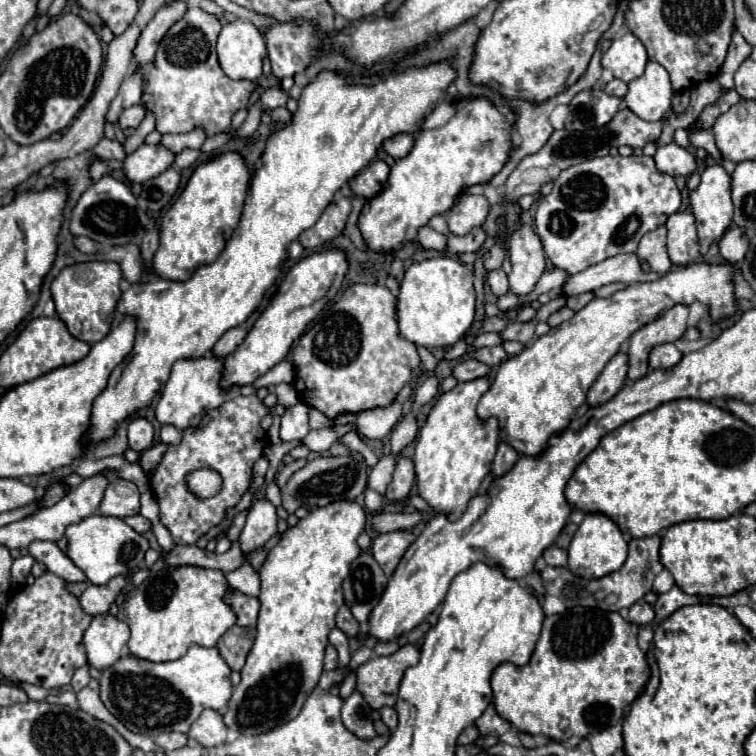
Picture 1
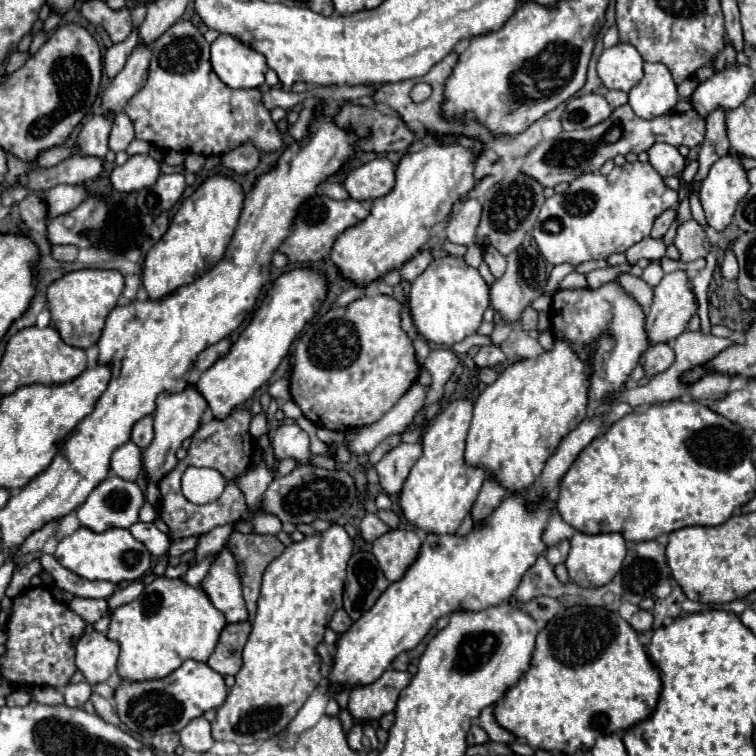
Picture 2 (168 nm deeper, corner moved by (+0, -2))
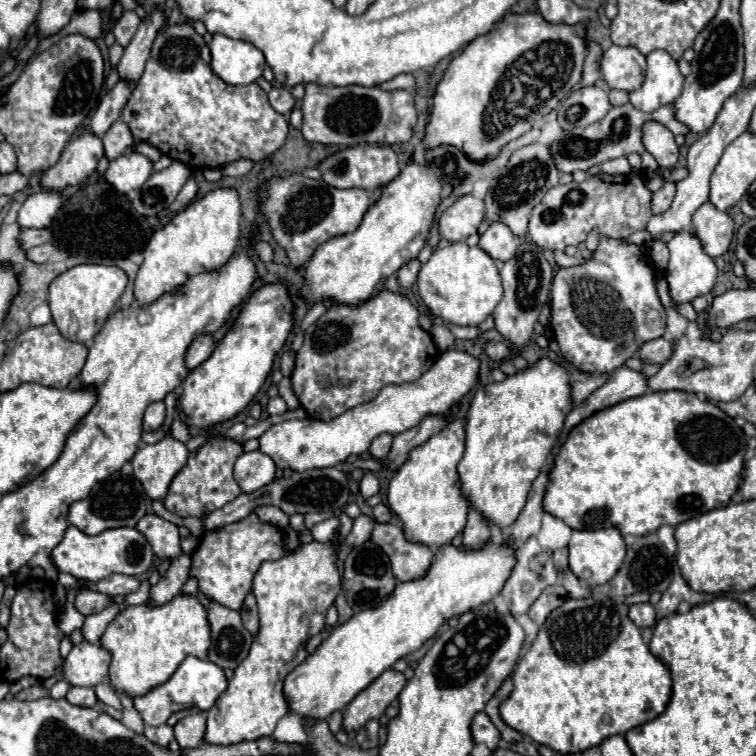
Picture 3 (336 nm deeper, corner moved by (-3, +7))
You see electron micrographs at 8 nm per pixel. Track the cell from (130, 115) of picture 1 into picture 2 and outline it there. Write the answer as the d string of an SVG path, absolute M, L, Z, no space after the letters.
M119 112L113 118L113 130L111 130L111 136L109 136L109 148L113 152L125 150L133 138L135 138L133 122L129 120L129 116L125 112Z

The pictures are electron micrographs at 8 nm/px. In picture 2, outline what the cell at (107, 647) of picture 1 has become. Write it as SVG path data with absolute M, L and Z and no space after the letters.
M91 630L83 634L75 646L75 664L85 674L85 680L93 686L97 682L109 680L117 668L119 644L107 634Z

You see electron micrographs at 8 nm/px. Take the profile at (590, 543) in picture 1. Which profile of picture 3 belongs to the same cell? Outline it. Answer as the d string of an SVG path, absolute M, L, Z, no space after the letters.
M616 527L598 529L598 531L572 531L572 539L568 543L568 549L570 549L572 573L588 587L608 583L622 567L622 561L626 555L626 543Z

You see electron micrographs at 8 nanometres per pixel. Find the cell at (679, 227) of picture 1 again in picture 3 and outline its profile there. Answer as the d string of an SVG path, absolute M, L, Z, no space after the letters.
M704 203L692 217L692 231L696 231L708 255L720 257L732 243L734 221L728 213L718 211L712 203Z

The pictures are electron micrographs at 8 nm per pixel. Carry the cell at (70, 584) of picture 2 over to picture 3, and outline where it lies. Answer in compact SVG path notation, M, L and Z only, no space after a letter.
M110 575L106 579L102 579L100 583L84 583L84 581L80 581L80 583L92 591L98 591L98 593L104 593L110 597L128 595L128 593L138 591L138 587L140 587L140 581L130 575Z

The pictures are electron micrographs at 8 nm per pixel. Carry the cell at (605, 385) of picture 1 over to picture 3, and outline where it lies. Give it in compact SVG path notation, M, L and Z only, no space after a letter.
M600 237L592 259L584 265L558 269L552 281L552 319L550 327L560 345L560 355L584 373L612 373L630 359L644 341L662 337L666 329L666 309L656 293L656 271L646 261L644 247L624 243L624 239Z

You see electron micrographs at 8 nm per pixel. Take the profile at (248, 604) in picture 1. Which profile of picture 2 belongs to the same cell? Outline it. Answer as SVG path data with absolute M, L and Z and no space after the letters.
M223 548L221 554L213 560L209 574L201 582L201 586L211 598L211 602L215 604L215 608L225 614L227 622L235 624L249 618L243 592L241 592L237 564L233 560L233 554L227 548Z

